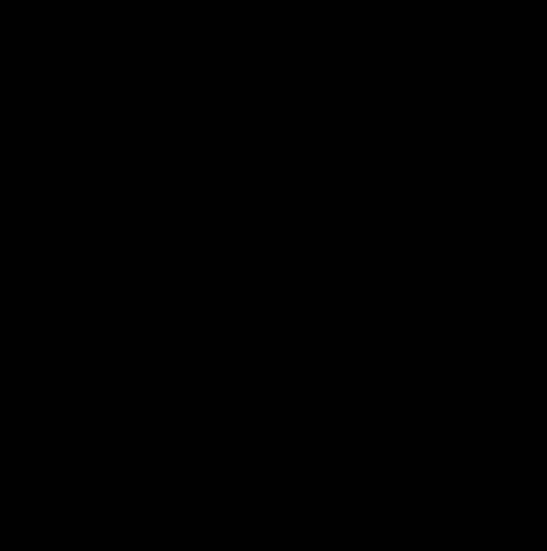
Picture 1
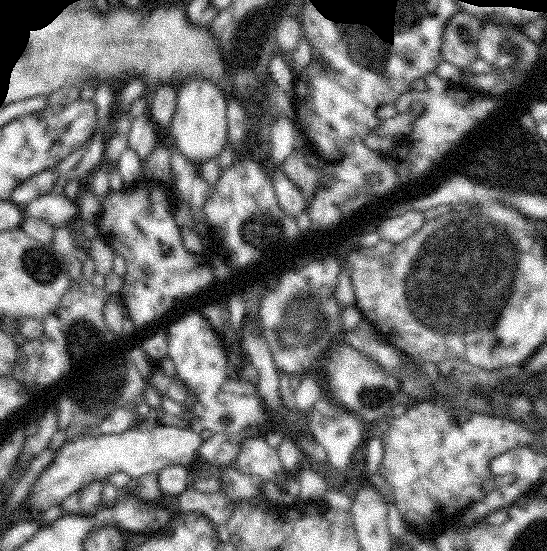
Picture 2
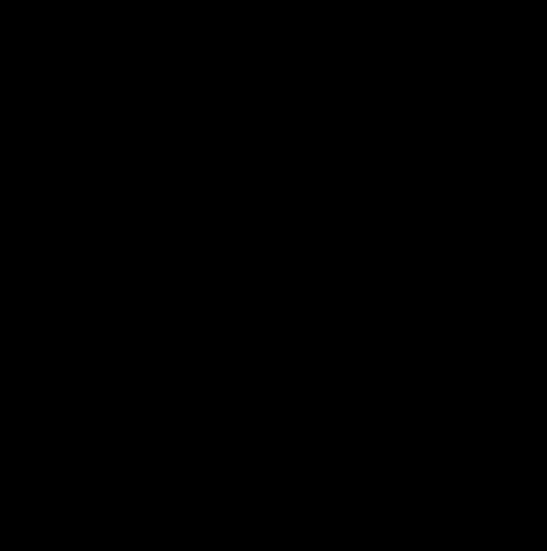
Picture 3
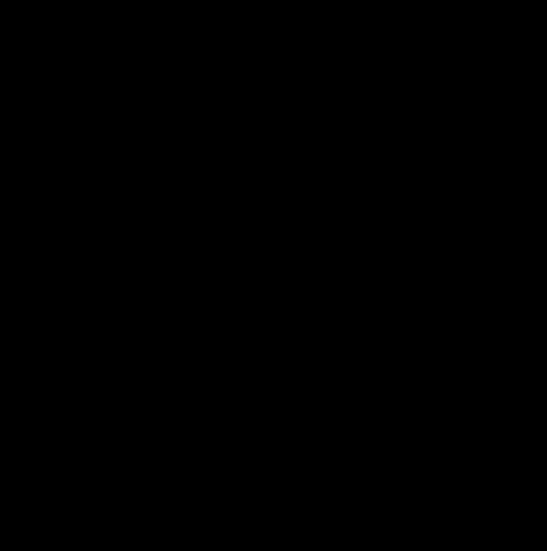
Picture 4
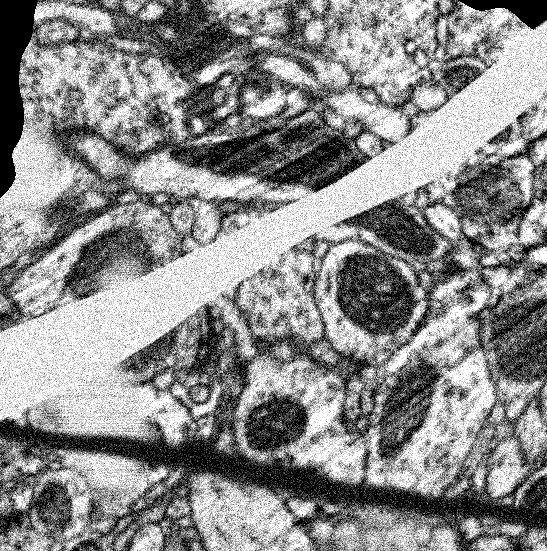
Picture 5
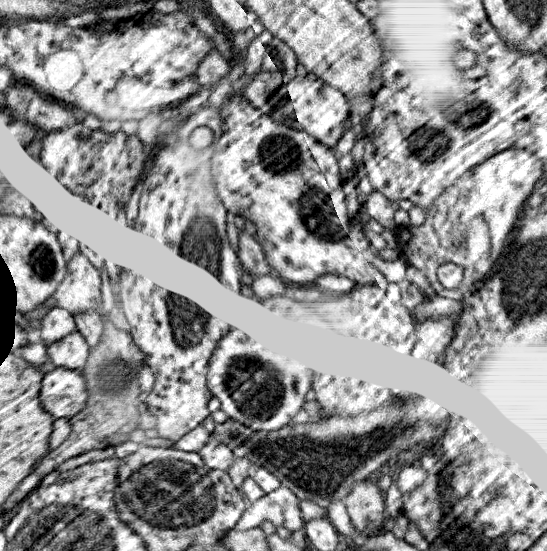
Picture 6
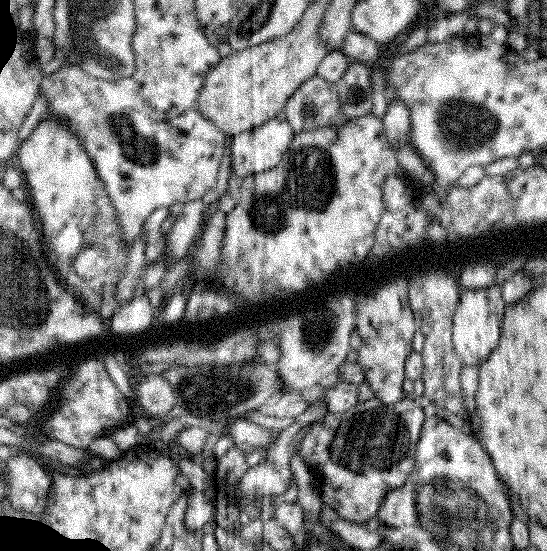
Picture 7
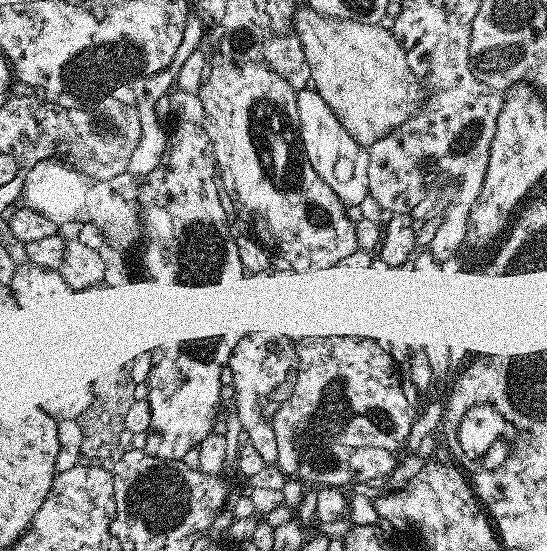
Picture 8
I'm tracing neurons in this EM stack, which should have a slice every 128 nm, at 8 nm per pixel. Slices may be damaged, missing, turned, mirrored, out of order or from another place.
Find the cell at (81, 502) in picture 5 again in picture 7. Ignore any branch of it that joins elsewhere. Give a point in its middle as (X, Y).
(94, 17)

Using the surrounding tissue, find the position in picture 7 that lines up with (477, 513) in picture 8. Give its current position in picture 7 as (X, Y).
(56, 382)

